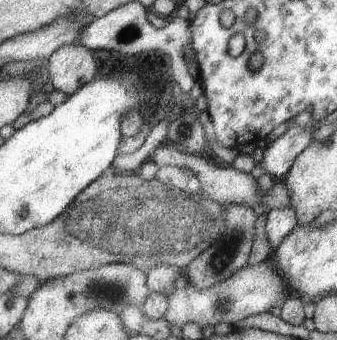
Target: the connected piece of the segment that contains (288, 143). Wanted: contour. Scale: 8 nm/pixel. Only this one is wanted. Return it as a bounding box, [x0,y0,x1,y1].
[263,124,317,180]

